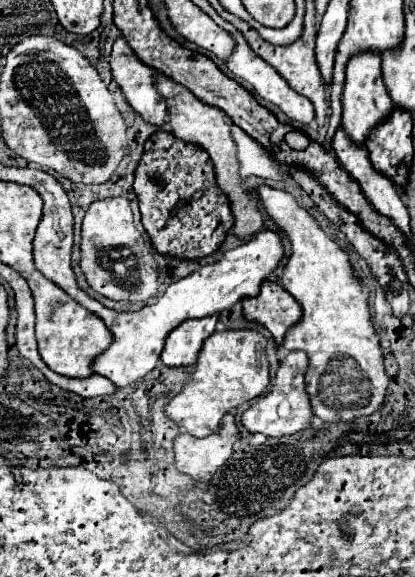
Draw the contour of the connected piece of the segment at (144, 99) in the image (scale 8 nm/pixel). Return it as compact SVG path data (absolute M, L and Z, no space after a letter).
M121 37L111 51L111 75L121 87L127 103L151 125L163 129L167 119L167 107L163 97L155 91L153 69L137 59L133 49Z

